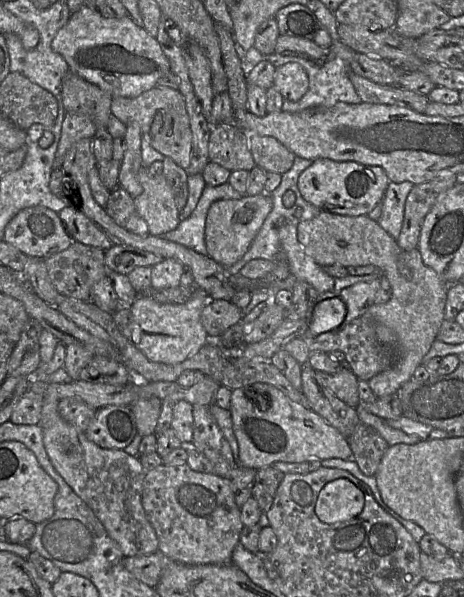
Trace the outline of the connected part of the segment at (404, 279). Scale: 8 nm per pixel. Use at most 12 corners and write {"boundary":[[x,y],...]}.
{"boundary":[[322,211],[297,239],[320,266],[372,265],[390,300],[363,317],[394,364],[367,383],[395,394],[423,365],[448,285],[367,215]]}

